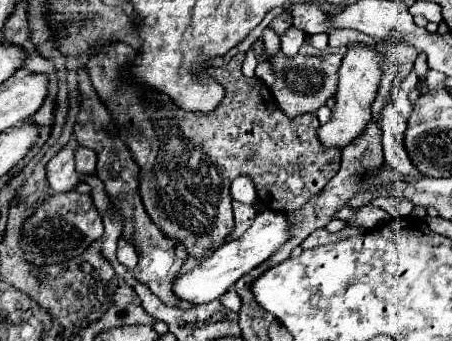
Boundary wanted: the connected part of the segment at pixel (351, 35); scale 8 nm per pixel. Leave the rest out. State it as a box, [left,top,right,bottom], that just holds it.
[329,30,377,48]

